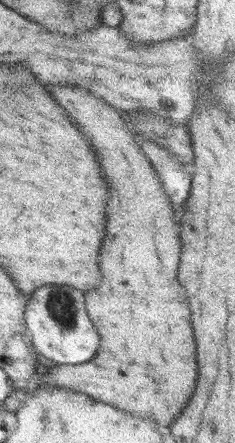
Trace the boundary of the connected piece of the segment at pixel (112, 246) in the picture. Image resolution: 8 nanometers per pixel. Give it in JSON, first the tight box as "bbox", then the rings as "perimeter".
{"bbox":[41,84,199,427],"perimeter":[[[46,84],[44,88],[93,145],[99,165],[109,183],[109,201],[105,211],[107,235],[103,239],[99,257],[103,281],[93,291],[84,291],[86,312],[101,337],[100,348],[97,349],[94,359],[89,359],[89,362],[79,367],[53,365],[49,368],[49,373],[41,375],[42,385],[79,391],[100,403],[168,427],[189,403],[199,374],[197,345],[193,341],[193,329],[189,321],[191,311],[185,288],[178,280],[182,239],[176,211],[152,161],[137,147],[134,135],[131,135],[126,121],[121,118],[116,107],[101,96],[96,96],[90,89],[79,86]]]}

